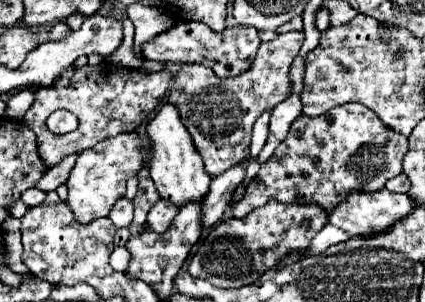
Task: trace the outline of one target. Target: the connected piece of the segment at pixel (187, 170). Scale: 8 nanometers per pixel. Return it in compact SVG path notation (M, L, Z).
M165 103L159 109L159 113L147 123L147 137L151 141L149 171L159 195L179 207L185 205L187 201L201 201L209 191L211 177L205 175L205 165L201 163L201 155L193 147L193 139L185 131L185 125L181 123L181 115L177 107L173 107L171 103Z

